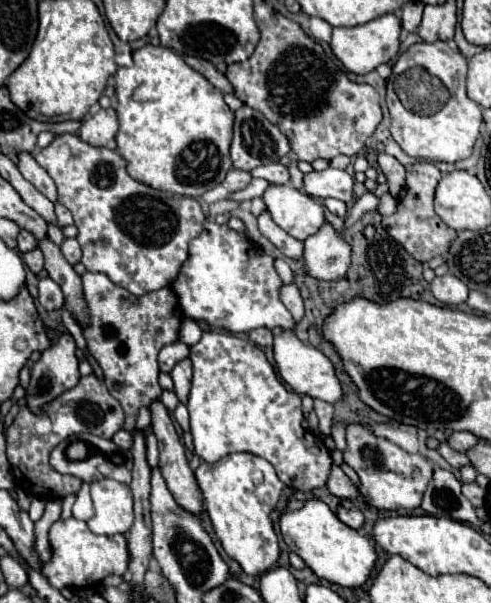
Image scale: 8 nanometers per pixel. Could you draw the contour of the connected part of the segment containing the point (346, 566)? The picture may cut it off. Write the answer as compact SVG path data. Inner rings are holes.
M308 499L298 511L284 511L280 517L280 531L288 549L300 555L320 579L342 587L362 587L378 561L372 539L346 527L320 499Z

